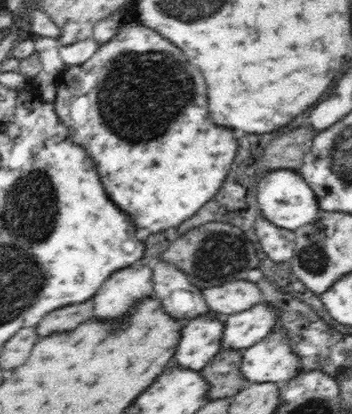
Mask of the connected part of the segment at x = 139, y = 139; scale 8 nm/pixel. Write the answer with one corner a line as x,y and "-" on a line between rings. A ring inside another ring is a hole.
137,21
124,23
112,39
99,44
86,63
66,64
55,86
54,109
58,117
70,129
72,141
84,147
96,163
108,197
138,229
160,233
175,228
198,213
198,209
222,187
230,163
236,157
238,141
230,129
216,127
210,121
206,83
200,71
176,45
153,29

